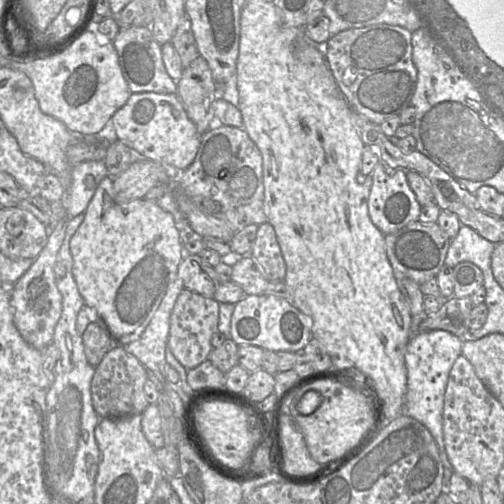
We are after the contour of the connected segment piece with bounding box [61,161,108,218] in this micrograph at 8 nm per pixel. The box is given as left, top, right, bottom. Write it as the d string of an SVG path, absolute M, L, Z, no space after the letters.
M84 161L72 168L71 183L61 201L70 218L84 214L98 185L108 176L104 161Z

